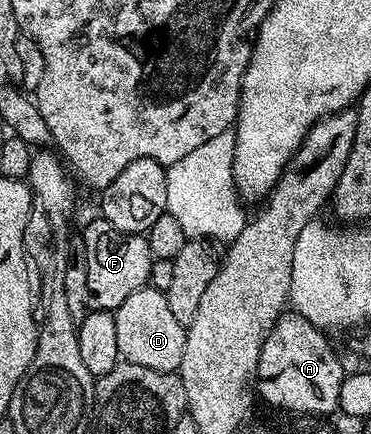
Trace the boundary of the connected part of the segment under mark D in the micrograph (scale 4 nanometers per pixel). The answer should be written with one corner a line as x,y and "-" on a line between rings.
146,285
139,288
123,305
113,312
115,317
115,334
119,343
121,359
126,363
143,365
143,369
156,371
180,372
183,361
183,345
187,337
183,325
171,314
171,305
167,305
164,291

